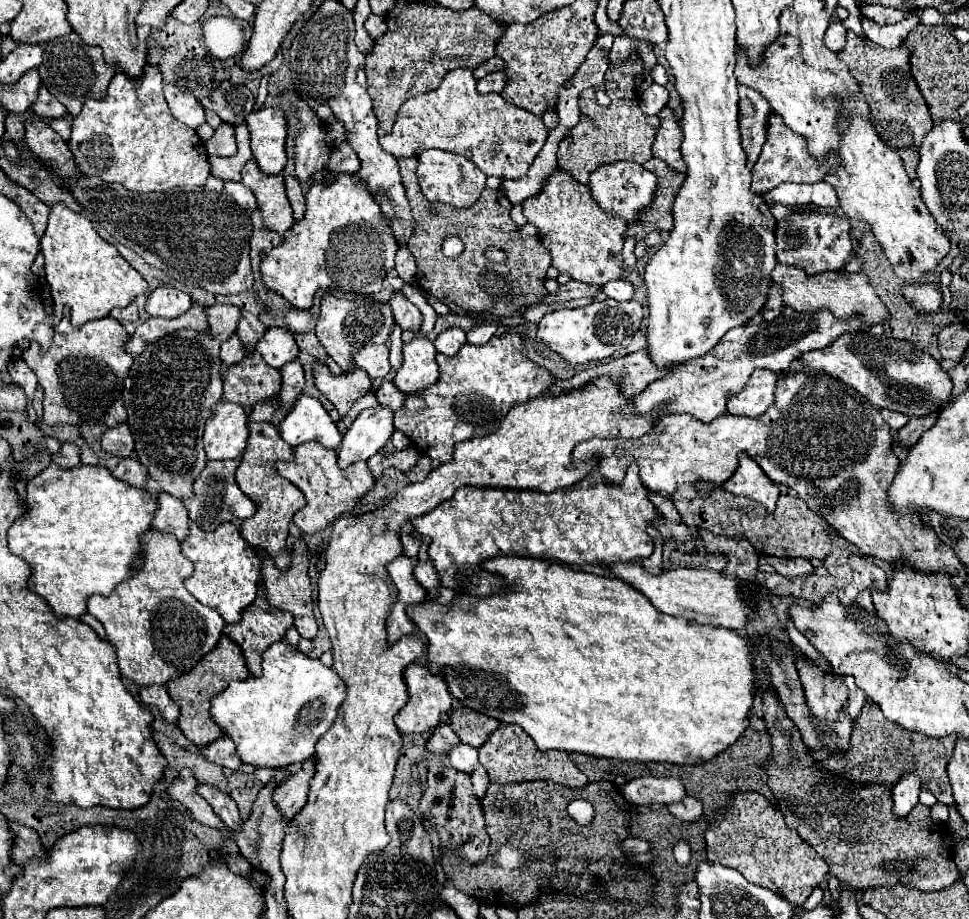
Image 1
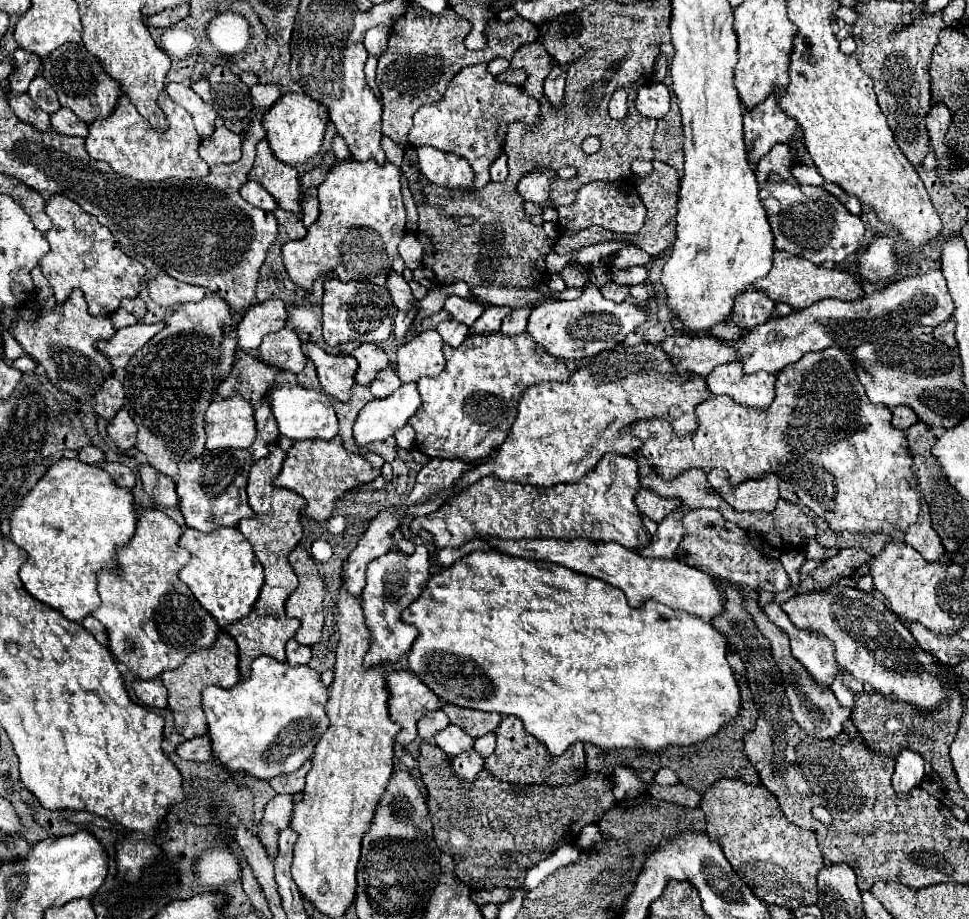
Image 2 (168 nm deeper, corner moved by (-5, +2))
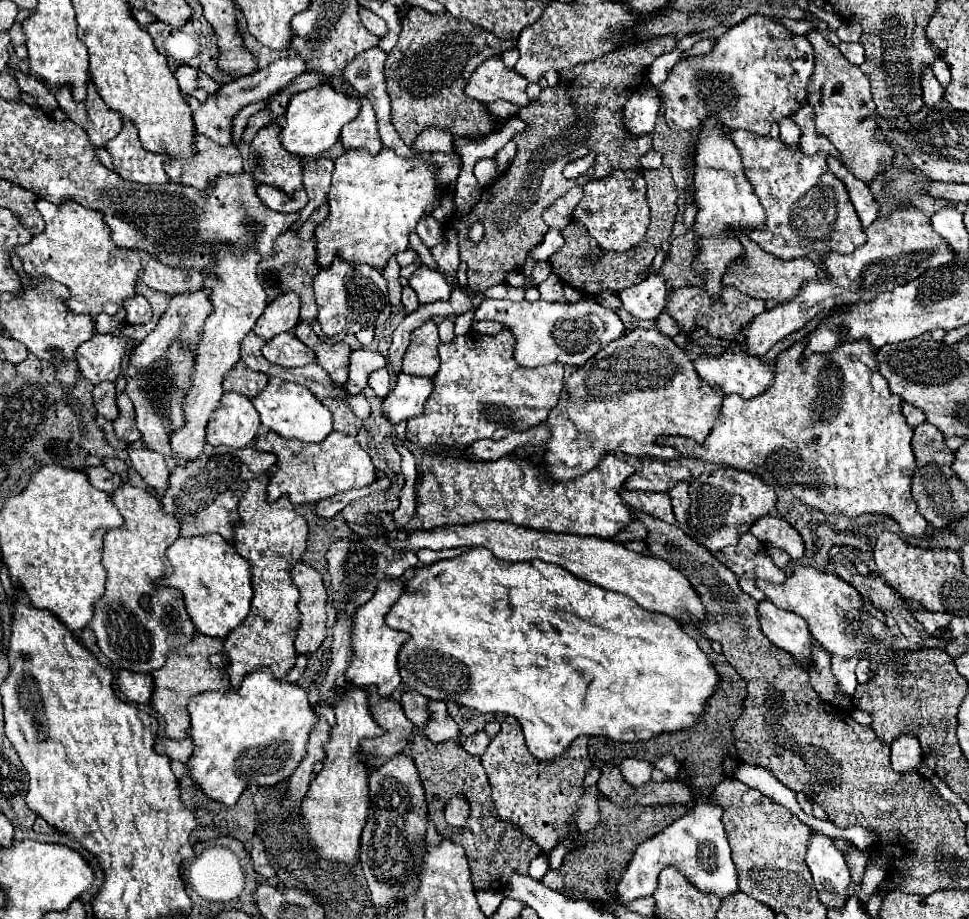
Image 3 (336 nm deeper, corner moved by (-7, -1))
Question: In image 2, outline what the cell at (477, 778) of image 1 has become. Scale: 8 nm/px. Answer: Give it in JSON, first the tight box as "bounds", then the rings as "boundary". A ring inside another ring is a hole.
{"bounds":[475,733,495,757],"boundary":[[[485,733],[475,739],[475,747],[483,757],[489,757],[495,751],[495,733]]]}

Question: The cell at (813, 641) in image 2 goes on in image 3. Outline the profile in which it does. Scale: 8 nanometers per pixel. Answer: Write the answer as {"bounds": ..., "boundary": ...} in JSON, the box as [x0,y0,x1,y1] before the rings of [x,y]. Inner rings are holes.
{"bounds":[759,600,815,662],"boundary":[[[763,600],[759,604],[759,622],[763,634],[771,638],[775,646],[789,652],[793,658],[811,662],[815,638],[801,616],[787,610],[779,610],[769,600]]]}

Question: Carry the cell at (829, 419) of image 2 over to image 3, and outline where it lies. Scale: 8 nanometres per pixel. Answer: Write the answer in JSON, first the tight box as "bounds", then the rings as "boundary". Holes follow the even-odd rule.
{"bounds":[667,342,927,538],"boundary":[[[797,342],[777,356],[773,386],[761,396],[753,400],[743,400],[737,394],[725,396],[715,428],[695,452],[689,452],[687,438],[671,436],[667,444],[675,446],[683,456],[755,472],[763,482],[791,490],[795,498],[823,514],[833,512],[847,518],[883,514],[893,518],[907,536],[923,538],[927,534],[927,522],[911,496],[911,478],[915,472],[915,454],[911,450],[913,430],[909,430],[901,414],[901,398],[889,392],[887,380],[877,370],[875,350],[871,350],[869,342],[843,342],[835,352],[811,354],[811,358],[799,362],[803,346],[805,342]]]}

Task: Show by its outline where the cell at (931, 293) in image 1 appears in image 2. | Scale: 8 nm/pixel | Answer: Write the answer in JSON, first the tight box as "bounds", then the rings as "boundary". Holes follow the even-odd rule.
{"bounds":[731,269,953,373],"boundary":[[[939,269],[927,271],[923,275],[903,277],[897,283],[887,285],[871,295],[863,295],[857,301],[821,299],[809,309],[801,309],[787,317],[771,319],[757,325],[745,339],[733,341],[731,345],[739,353],[745,373],[755,373],[759,369],[769,373],[779,373],[789,363],[797,363],[805,353],[821,351],[827,347],[853,349],[867,341],[877,341],[889,337],[897,331],[911,331],[917,325],[937,327],[953,317],[953,299],[947,291],[945,277]]]}

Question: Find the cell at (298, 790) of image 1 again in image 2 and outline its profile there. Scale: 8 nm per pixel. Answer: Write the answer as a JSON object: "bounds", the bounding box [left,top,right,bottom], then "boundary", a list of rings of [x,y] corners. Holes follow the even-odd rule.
{"bounds":[255,795,293,859],"boundary":[[[277,795],[273,797],[267,807],[265,807],[265,815],[259,823],[259,829],[255,831],[255,835],[259,837],[261,845],[267,851],[269,859],[277,857],[277,835],[281,829],[285,829],[293,817],[293,801],[289,799],[291,795]]]}

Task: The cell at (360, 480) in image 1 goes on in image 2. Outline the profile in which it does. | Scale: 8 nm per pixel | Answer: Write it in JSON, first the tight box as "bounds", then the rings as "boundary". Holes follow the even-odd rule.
{"bounds":[273,435,381,521],"boundary":[[[339,435],[329,441],[325,441],[325,439],[291,441],[287,437],[279,437],[277,445],[287,453],[287,459],[283,463],[281,473],[273,479],[273,485],[299,493],[305,499],[305,515],[311,519],[317,519],[317,521],[327,519],[331,515],[335,501],[339,497],[343,497],[347,491],[355,489],[357,485],[371,483],[381,473],[361,455],[347,451],[343,447]]]}

